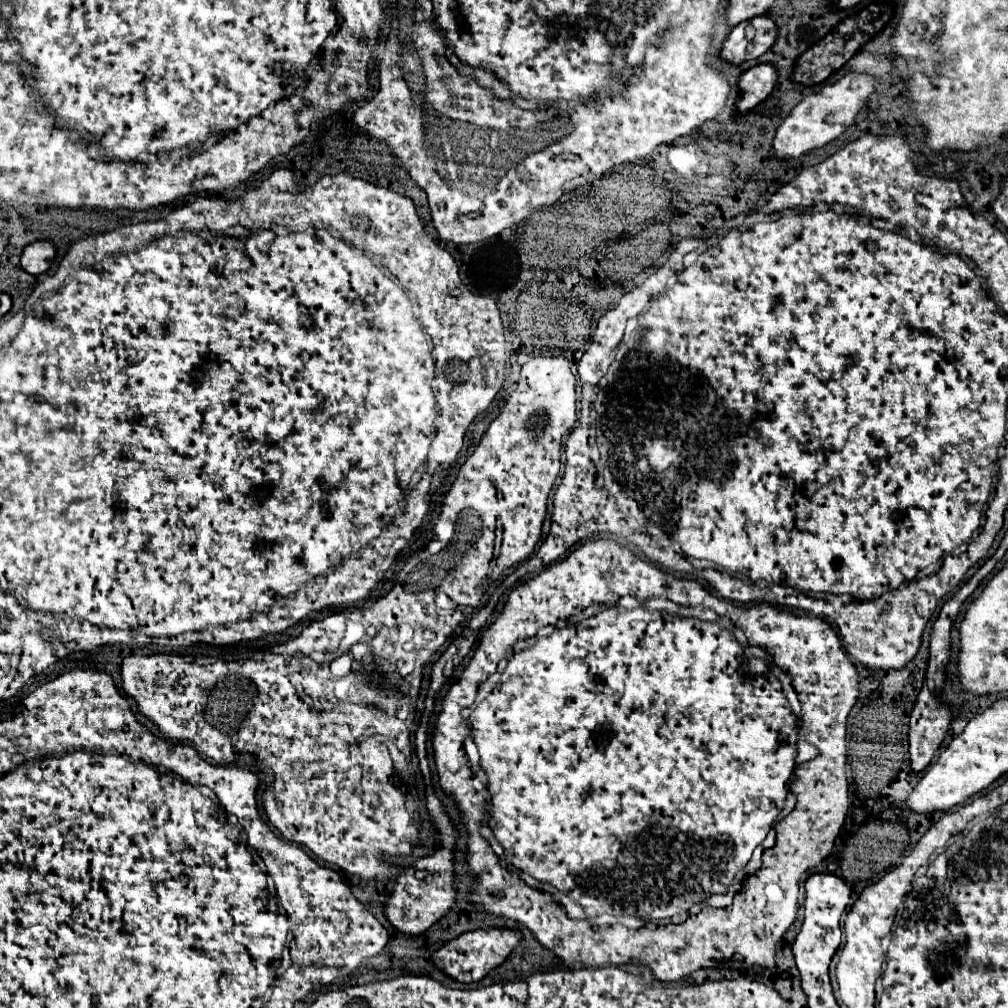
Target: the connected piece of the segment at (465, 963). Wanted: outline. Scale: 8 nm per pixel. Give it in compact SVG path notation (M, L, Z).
M476 929L470 933L464 933L446 945L442 945L434 955L432 963L448 977L460 981L460 983L474 983L486 977L494 967L502 965L504 959L510 955L510 951L520 943L520 933L510 929Z

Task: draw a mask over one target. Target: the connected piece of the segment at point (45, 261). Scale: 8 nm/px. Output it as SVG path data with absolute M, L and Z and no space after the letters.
M36 241L24 249L20 265L26 273L40 275L40 273L46 273L50 269L54 257L56 257L56 249L50 241Z

